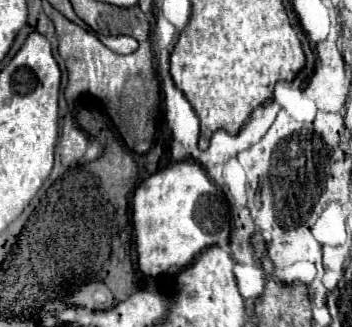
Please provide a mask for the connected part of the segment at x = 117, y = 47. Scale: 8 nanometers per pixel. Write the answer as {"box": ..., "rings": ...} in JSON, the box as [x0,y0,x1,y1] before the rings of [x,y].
{"box":[98,35,139,54],"rings":[[[99,35],[98,38],[105,46],[113,50],[113,52],[117,52],[117,54],[131,54],[139,46],[137,40],[126,35],[119,35],[117,37]]]}

